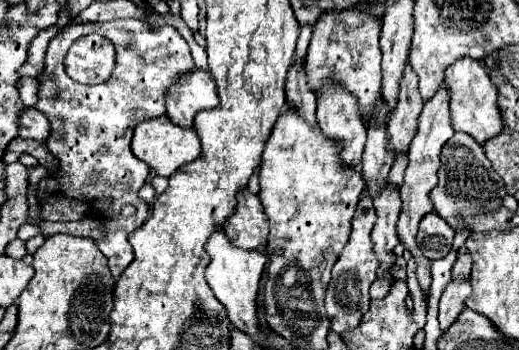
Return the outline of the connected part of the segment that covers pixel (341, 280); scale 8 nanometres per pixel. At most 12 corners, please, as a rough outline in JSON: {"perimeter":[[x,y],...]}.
{"perimeter":[[362,196],[350,240],[332,268],[326,314],[354,330],[370,304],[376,212]]}

